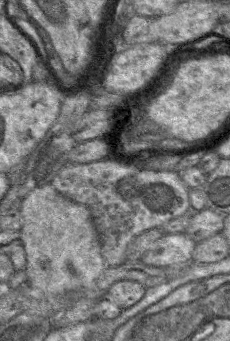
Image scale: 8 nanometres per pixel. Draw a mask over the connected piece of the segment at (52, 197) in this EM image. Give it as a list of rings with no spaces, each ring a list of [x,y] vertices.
[[[50,183],[29,192],[20,204],[21,240],[26,253],[27,282],[47,294],[61,294],[89,286],[107,268],[90,210],[61,195]]]

